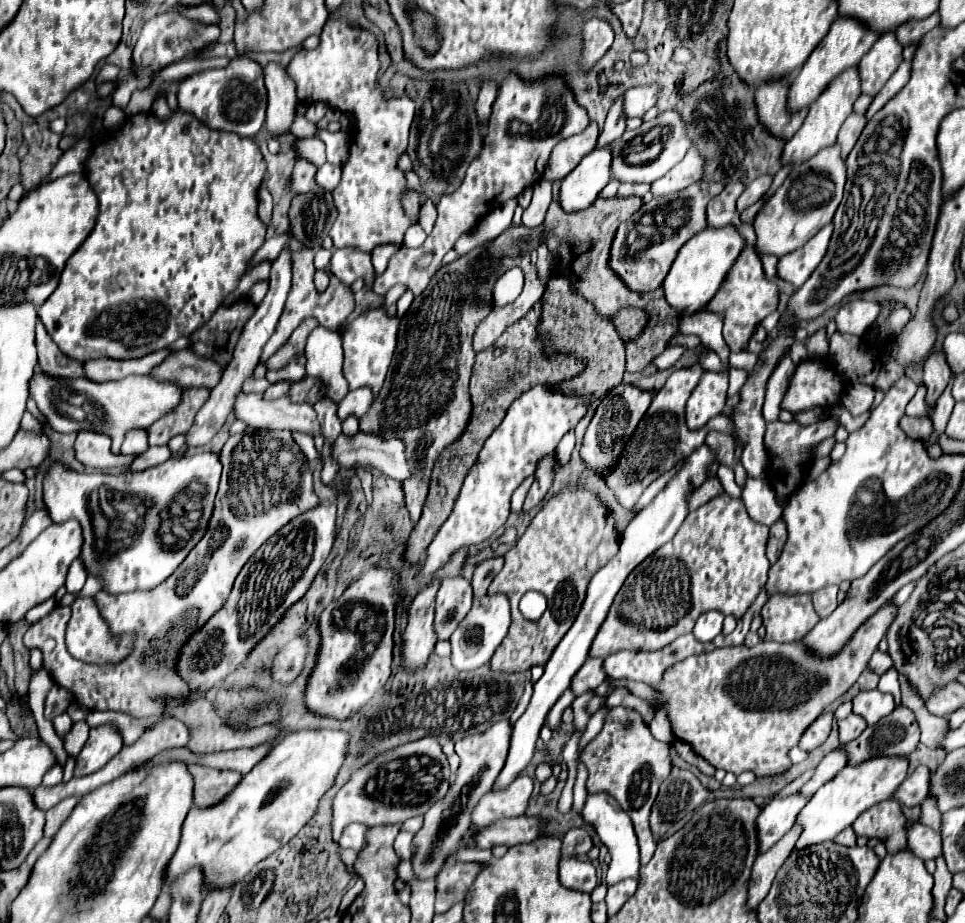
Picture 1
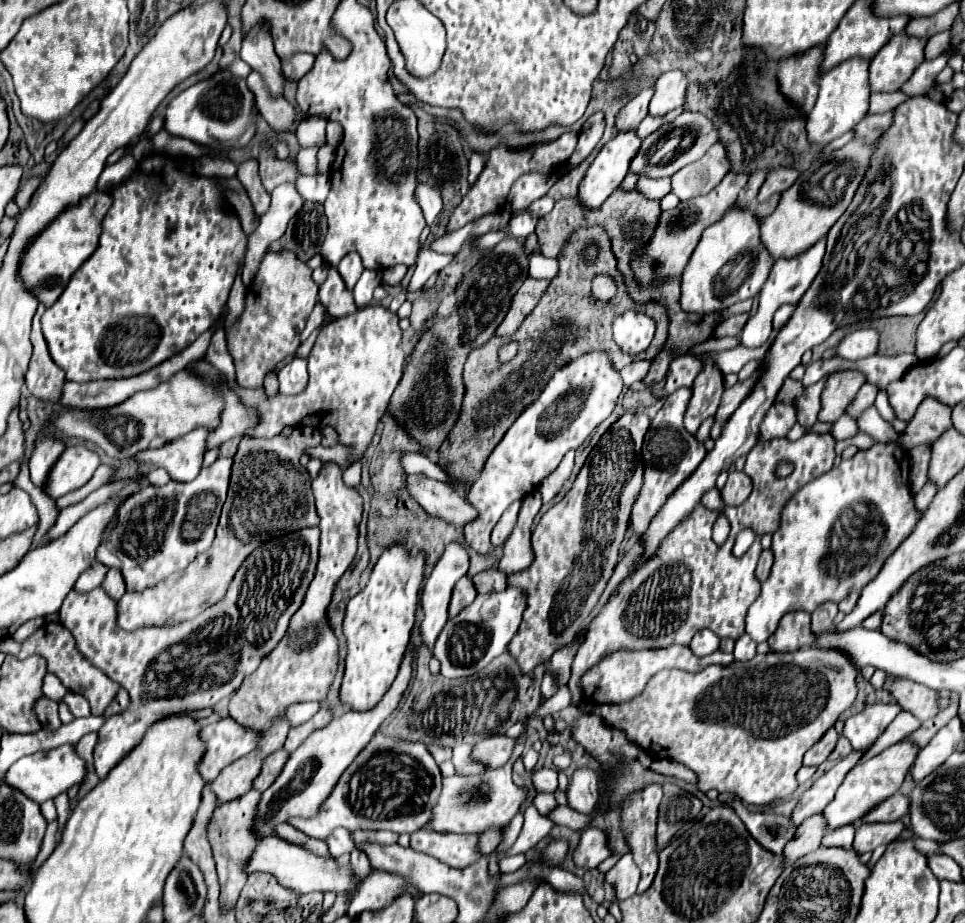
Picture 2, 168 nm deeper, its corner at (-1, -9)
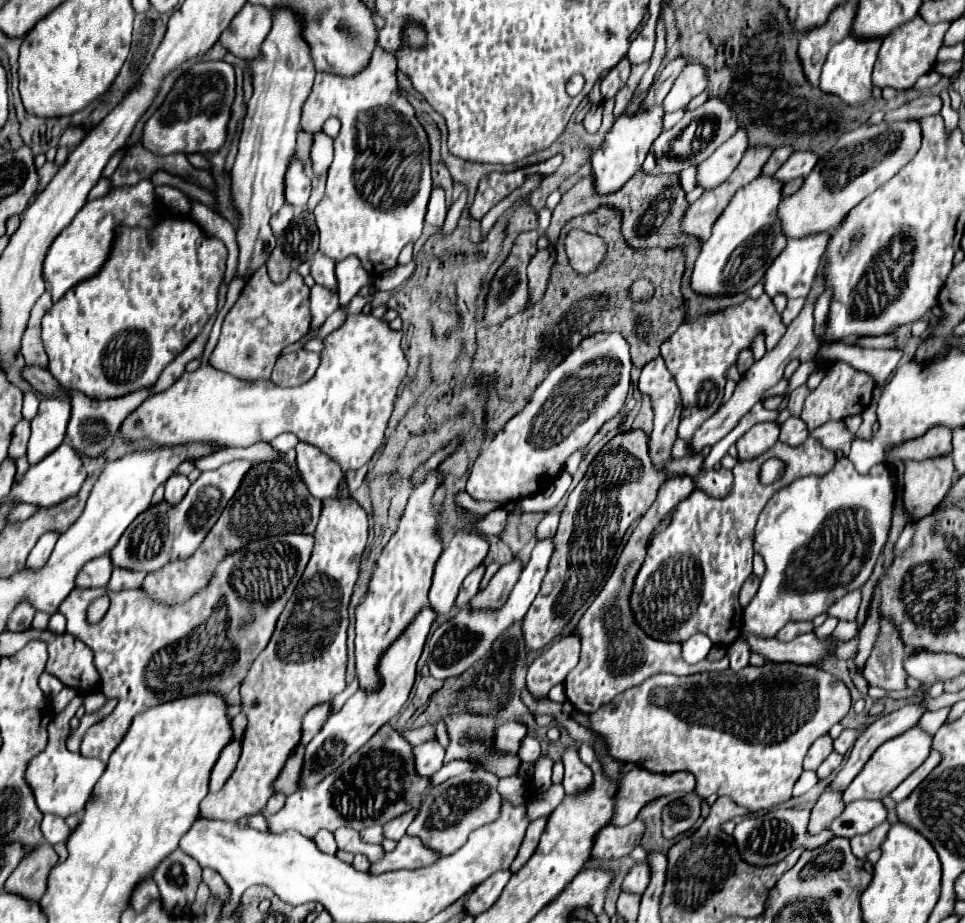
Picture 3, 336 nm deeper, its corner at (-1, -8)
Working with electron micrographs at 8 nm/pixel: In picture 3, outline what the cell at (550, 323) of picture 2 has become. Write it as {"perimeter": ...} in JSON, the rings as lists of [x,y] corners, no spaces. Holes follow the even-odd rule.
{"perimeter":[[[598,206],[590,214],[572,218],[562,228],[562,234],[554,246],[556,262],[552,266],[544,296],[534,306],[520,310],[502,324],[478,330],[474,372],[494,376],[494,382],[488,386],[486,404],[488,438],[492,438],[494,432],[498,432],[512,416],[516,416],[528,404],[536,386],[584,338],[596,332],[620,332],[634,352],[636,368],[642,368],[660,354],[660,344],[668,336],[672,336],[682,324],[682,306],[686,316],[686,304],[680,292],[680,280],[684,274],[686,252],[682,248],[632,248],[622,238],[620,228],[622,212],[610,206]],[[572,228],[596,234],[604,238],[608,246],[602,264],[586,276],[578,274],[568,264],[564,252],[564,238]],[[638,278],[648,278],[654,284],[654,296],[646,302],[634,302],[630,298],[630,286]],[[642,316],[650,318],[650,332],[646,336],[636,334],[636,322]]]}

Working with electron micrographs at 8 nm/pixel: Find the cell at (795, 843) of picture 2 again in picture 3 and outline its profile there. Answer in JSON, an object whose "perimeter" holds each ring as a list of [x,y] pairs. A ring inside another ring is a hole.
{"perimeter":[[[826,790],[820,800],[816,802],[816,806],[812,808],[812,816],[810,816],[810,824],[808,824],[808,832],[810,834],[818,834],[820,830],[824,830],[836,816],[840,816],[840,812],[846,808],[846,804],[842,802],[842,790]]]}

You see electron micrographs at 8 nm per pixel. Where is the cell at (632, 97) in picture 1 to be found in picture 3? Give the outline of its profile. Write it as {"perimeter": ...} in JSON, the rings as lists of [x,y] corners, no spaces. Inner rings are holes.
{"perimeter":[[[690,64],[684,68],[680,78],[674,82],[672,90],[664,98],[664,110],[676,112],[680,108],[686,108],[692,98],[696,98],[708,84],[706,68],[702,64]]]}

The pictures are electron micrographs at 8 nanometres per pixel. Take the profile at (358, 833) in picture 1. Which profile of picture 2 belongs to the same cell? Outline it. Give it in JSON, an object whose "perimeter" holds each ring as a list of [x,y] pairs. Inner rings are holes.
{"perimeter":[[[336,829],[328,839],[328,849],[334,857],[340,857],[344,853],[352,853],[354,851],[354,841],[352,841],[352,833],[348,829]]]}

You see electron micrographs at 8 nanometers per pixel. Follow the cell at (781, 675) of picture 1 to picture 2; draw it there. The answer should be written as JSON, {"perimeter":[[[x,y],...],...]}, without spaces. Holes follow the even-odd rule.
{"perimeter":[[[804,647],[800,651],[794,653],[766,653],[766,655],[756,655],[750,661],[734,661],[732,665],[708,665],[706,669],[698,671],[698,673],[690,673],[690,671],[680,671],[680,669],[666,669],[656,673],[656,677],[652,677],[652,681],[648,681],[648,689],[644,689],[644,693],[640,693],[640,697],[634,697],[632,701],[626,703],[614,703],[614,705],[596,705],[592,709],[592,713],[598,713],[606,723],[610,723],[612,727],[624,729],[626,735],[638,743],[640,747],[644,747],[648,753],[652,753],[652,757],[656,759],[676,759],[680,763],[684,763],[686,767],[690,767],[696,775],[698,775],[698,789],[702,789],[704,793],[708,789],[718,789],[718,793],[736,793],[740,795],[740,799],[744,803],[752,803],[752,805],[768,805],[772,801],[778,799],[786,799],[788,795],[794,793],[794,789],[798,787],[796,781],[796,771],[802,767],[802,757],[804,753],[836,723],[838,715],[842,711],[846,711],[858,693],[856,687],[856,677],[858,677],[858,667],[852,665],[852,659],[842,653],[840,649],[822,649],[822,647]]]}

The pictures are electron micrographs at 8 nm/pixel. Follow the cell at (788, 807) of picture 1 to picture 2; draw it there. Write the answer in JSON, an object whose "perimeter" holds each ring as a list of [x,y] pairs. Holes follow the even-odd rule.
{"perimeter":[[[852,751],[848,757],[840,759],[830,771],[826,771],[820,779],[816,779],[812,787],[808,787],[804,791],[802,799],[798,801],[798,805],[794,807],[794,811],[790,815],[790,823],[794,827],[798,827],[804,819],[808,819],[808,817],[824,811],[824,807],[832,801],[836,789],[840,787],[844,775],[856,765],[856,761],[858,761],[860,755],[862,755],[862,751]]]}

